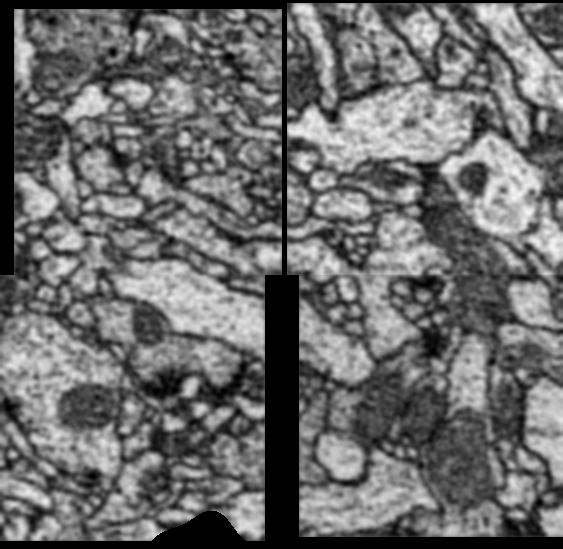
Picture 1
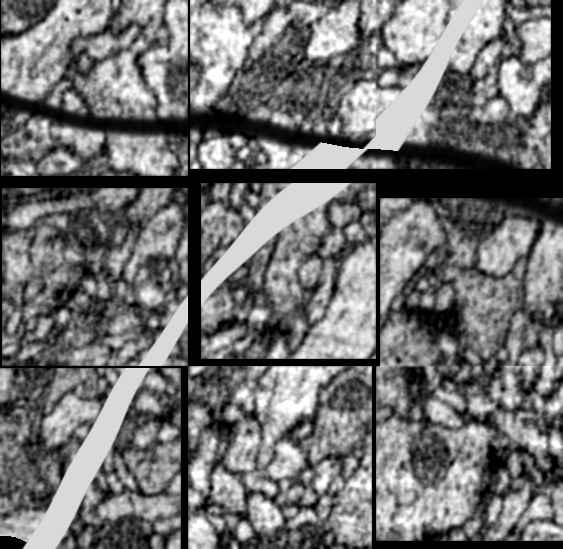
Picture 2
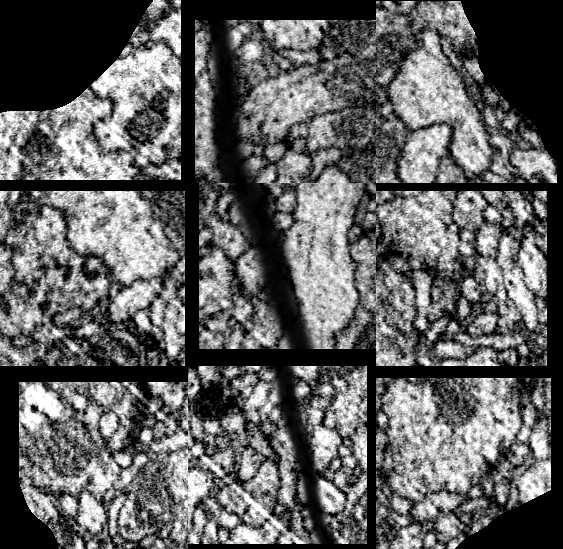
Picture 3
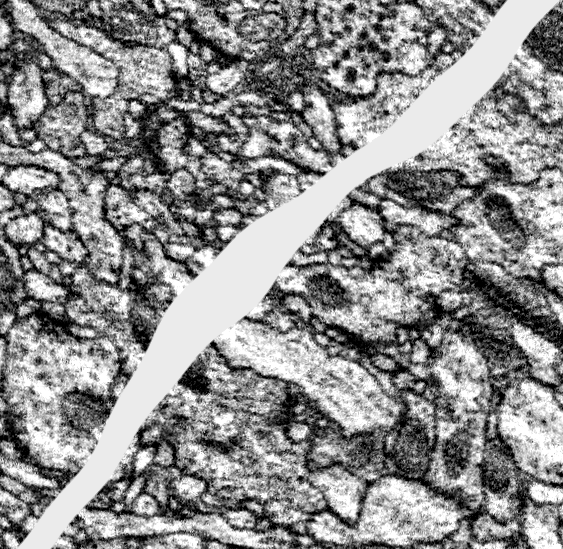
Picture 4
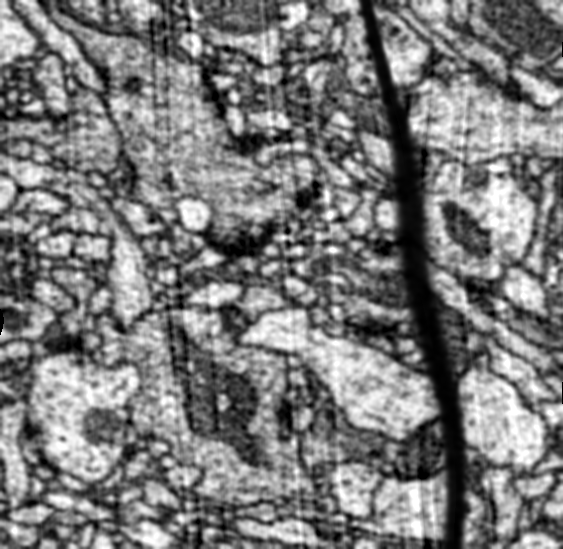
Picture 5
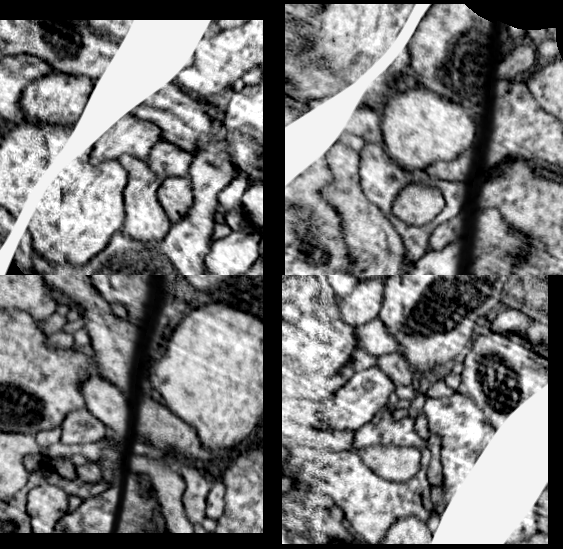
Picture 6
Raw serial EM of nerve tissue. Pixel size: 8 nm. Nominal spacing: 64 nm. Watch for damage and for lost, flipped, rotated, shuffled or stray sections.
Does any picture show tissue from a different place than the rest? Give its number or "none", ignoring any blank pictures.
6

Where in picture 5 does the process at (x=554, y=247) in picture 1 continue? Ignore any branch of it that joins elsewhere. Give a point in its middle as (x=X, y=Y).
(x=521, y=288)

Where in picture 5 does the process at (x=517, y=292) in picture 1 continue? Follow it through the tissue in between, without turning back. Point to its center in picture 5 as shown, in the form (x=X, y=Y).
(x=523, y=374)

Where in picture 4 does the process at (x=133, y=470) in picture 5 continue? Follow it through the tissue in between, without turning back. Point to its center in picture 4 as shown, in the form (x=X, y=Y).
(x=144, y=459)

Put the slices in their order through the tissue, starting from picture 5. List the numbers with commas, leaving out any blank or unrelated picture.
5, 4, 3, 2, 1

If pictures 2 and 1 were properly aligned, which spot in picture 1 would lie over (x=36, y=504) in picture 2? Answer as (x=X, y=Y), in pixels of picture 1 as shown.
(x=38, y=67)

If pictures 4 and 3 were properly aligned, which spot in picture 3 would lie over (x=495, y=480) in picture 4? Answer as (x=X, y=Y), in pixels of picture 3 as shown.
(x=372, y=30)

